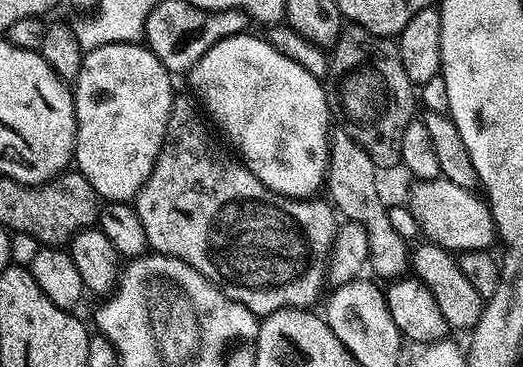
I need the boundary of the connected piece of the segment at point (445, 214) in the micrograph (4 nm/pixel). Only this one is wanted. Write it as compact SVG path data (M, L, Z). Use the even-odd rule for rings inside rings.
M438 177L434 180L427 180L427 181L421 181L416 187L418 187L414 194L410 198L410 202L408 204L415 220L418 222L421 230L424 232L425 236L423 236L429 243L434 243L438 244L444 249L448 249L451 252L455 254L461 254L464 252L478 252L478 251L487 251L491 246L491 242L495 241L496 238L496 233L494 231L494 219L491 216L491 210L489 204L486 203L485 199L481 196L478 195L475 191L472 191L471 189L460 187L456 184L454 184L452 181L443 178L443 177Z

